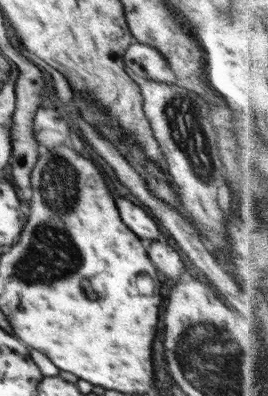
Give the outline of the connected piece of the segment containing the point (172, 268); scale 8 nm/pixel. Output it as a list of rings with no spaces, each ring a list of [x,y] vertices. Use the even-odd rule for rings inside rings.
[[[151,240],[147,252],[149,252],[151,263],[154,264],[161,278],[169,280],[169,284],[171,284],[171,282],[174,284],[186,275],[179,252],[173,250],[167,243],[161,243],[159,240],[157,240],[157,242]]]

